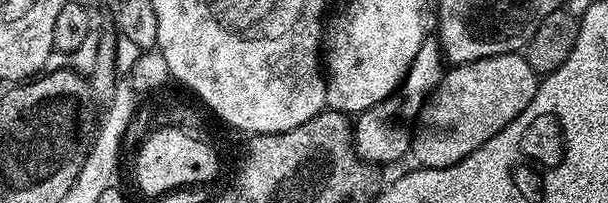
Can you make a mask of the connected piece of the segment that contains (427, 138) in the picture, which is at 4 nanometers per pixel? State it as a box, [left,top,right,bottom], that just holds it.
[411,53,539,169]

